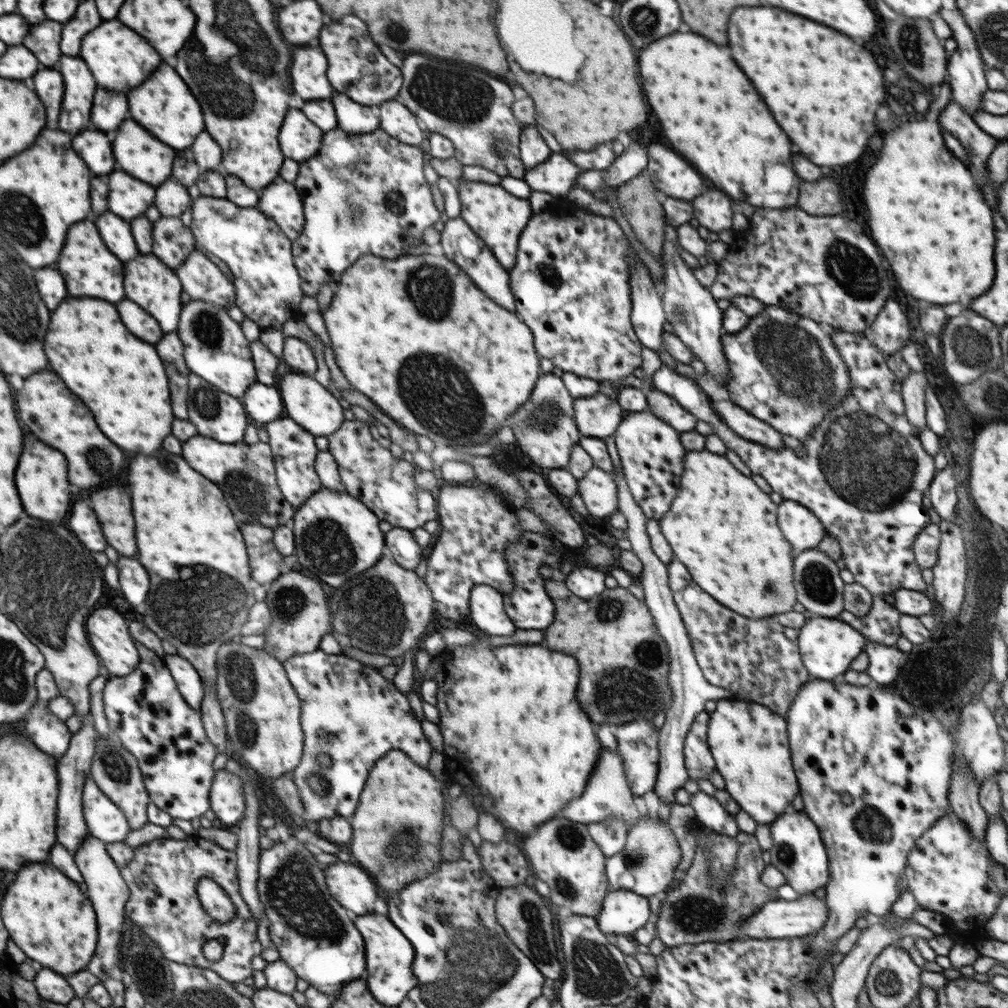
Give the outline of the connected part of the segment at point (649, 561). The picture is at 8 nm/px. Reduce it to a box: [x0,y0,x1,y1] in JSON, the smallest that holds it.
[612,470,732,807]

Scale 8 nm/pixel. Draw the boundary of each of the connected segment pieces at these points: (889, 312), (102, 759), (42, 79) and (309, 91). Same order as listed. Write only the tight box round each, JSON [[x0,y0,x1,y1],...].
[[866,302,912,358],[92,737,151,830],[34,67,64,130],[290,48,332,100]]

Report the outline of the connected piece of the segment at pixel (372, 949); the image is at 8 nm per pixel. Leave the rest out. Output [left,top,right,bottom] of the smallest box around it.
[354,914,418,1006]

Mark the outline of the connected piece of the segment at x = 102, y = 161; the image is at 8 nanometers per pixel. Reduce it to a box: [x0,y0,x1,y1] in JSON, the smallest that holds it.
[76,130,114,174]

